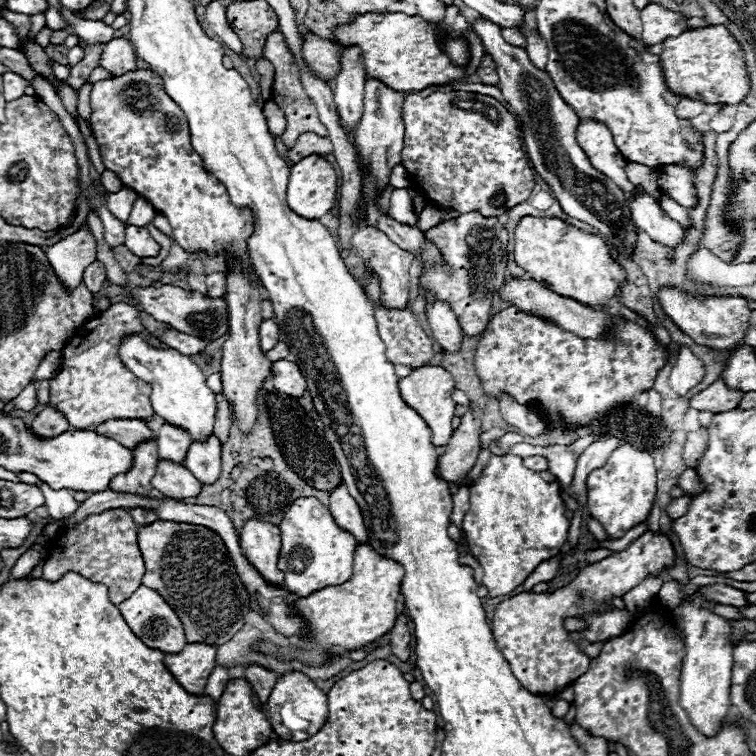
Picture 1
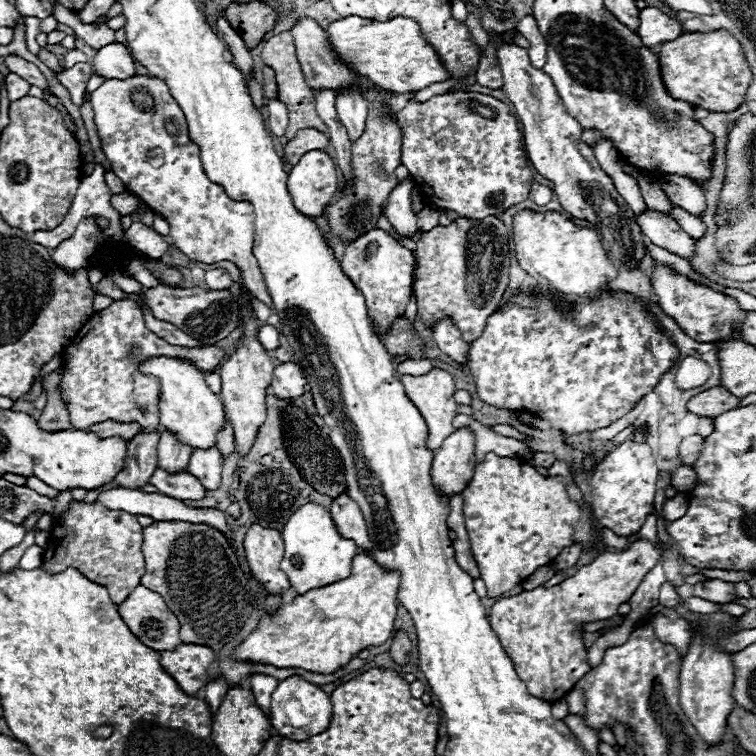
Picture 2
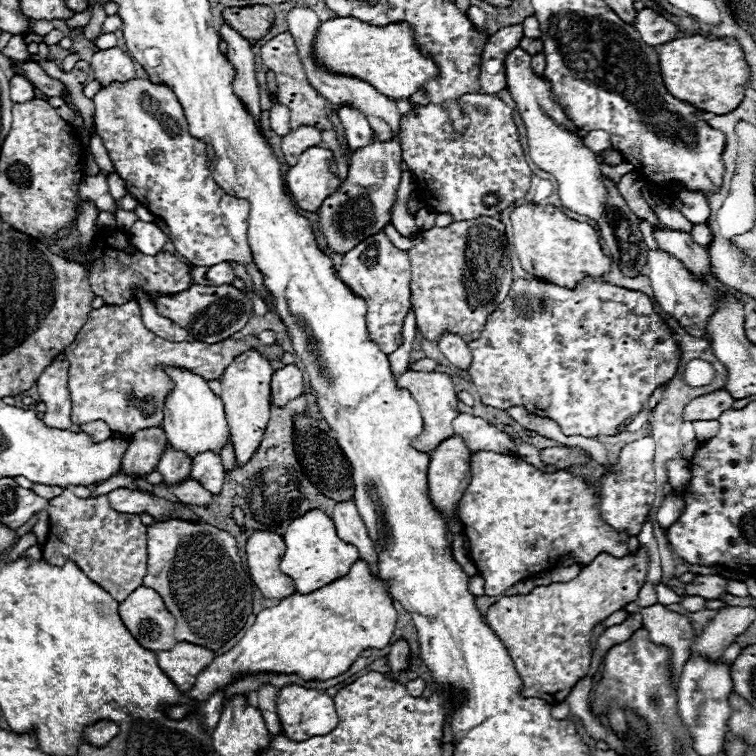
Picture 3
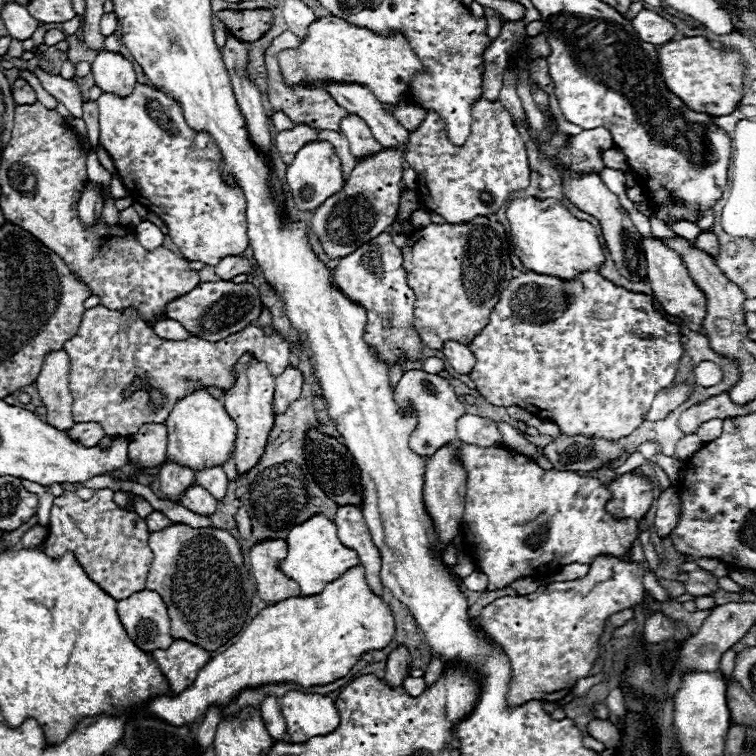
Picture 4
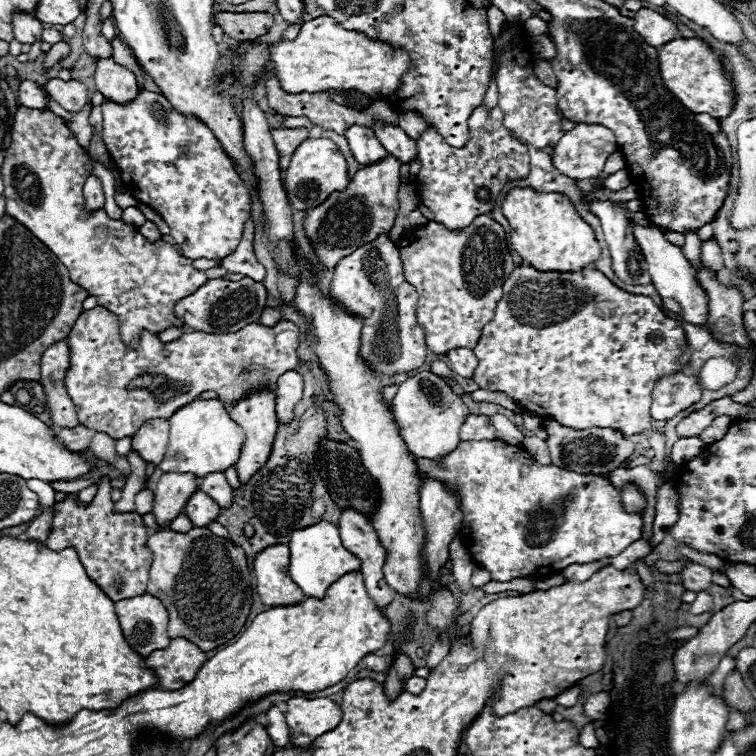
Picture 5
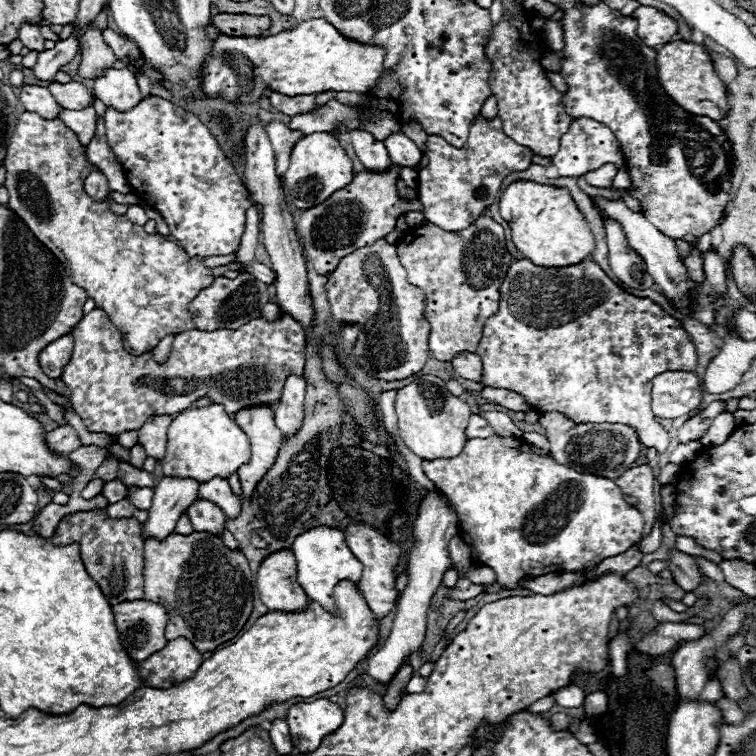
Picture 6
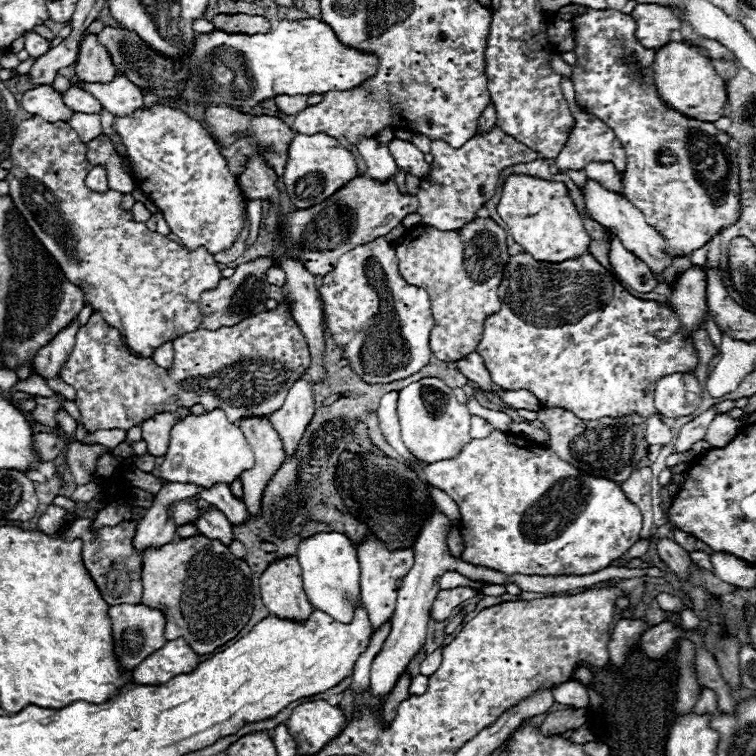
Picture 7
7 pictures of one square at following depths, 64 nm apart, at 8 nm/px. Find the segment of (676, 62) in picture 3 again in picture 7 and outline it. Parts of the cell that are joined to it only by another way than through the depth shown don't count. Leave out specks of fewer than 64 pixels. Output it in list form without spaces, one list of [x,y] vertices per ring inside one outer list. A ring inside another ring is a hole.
[[[670,42],[656,52],[654,58],[654,74],[656,74],[656,88],[662,100],[666,100],[678,112],[706,122],[716,122],[724,116],[726,106],[726,88],[722,78],[712,68],[710,58],[698,52],[698,46],[686,42]]]

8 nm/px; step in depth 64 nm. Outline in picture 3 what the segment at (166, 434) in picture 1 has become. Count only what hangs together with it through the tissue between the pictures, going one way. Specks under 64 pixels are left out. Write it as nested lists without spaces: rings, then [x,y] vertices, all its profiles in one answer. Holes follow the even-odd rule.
[[[166,444],[164,448],[164,454],[160,456],[160,462],[158,462],[158,472],[162,472],[164,480],[174,484],[174,482],[180,482],[184,478],[190,478],[190,456],[184,454],[184,452],[178,452],[178,450],[172,450],[170,444]]]

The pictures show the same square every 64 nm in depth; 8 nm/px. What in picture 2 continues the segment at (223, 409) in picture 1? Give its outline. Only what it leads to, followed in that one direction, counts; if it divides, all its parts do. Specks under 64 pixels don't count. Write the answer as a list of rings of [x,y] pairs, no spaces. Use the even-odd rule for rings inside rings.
[[[224,416],[224,428],[218,430],[216,436],[218,436],[218,438],[216,438],[218,450],[220,450],[224,456],[228,456],[228,454],[232,452],[232,448],[234,448],[234,434],[232,434],[232,426],[230,426],[230,422],[228,422],[226,416]]]

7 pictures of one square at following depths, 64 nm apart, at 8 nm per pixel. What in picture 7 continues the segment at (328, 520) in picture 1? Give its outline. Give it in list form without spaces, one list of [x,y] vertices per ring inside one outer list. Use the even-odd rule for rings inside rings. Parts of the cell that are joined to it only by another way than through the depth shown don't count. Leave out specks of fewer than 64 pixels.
[[[316,532],[296,550],[302,568],[302,588],[310,604],[338,622],[352,620],[352,604],[360,600],[360,562],[352,542],[340,532]]]

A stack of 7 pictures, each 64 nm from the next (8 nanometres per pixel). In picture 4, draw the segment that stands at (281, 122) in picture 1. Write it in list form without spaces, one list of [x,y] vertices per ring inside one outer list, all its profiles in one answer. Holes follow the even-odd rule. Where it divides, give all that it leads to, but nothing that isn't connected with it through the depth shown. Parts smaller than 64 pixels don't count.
[[[274,112],[272,114],[272,126],[278,130],[278,132],[282,132],[282,130],[290,130],[290,128],[294,128],[294,122],[284,114],[284,112]]]

